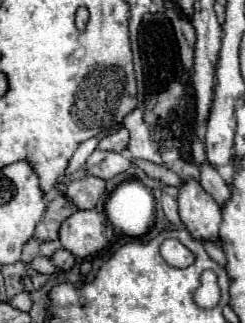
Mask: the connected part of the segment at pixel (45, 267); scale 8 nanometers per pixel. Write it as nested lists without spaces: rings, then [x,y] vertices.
[[[35,257],[35,259],[31,261],[31,267],[33,267],[35,271],[39,271],[39,273],[45,273],[45,275],[53,275],[53,273],[59,271],[59,267],[55,267],[49,257]]]

